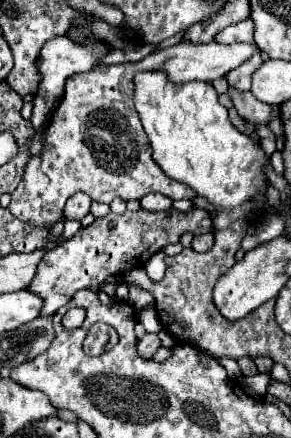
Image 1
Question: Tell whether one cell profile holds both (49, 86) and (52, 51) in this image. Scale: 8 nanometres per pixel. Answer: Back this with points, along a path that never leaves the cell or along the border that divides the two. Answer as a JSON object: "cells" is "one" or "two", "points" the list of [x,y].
{"cells":"one","points":[[51,69]]}

